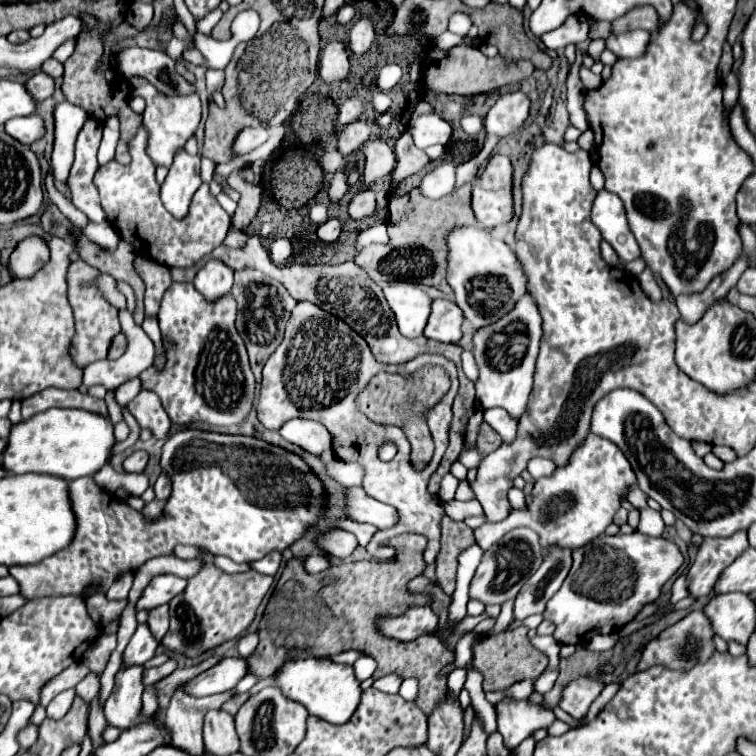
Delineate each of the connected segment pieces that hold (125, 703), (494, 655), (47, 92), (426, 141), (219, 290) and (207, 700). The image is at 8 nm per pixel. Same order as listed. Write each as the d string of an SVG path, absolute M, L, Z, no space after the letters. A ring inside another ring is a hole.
M124 662L116 672L116 684L110 698L104 704L104 714L106 714L106 720L120 730L126 730L144 720L150 720L140 714L142 692L144 692L142 672L144 672L142 666L134 666L134 664L126 666Z
M520 624L510 632L500 632L494 638L482 640L474 648L474 668L484 674L484 690L506 690L514 682L526 680L526 678L538 678L546 670L548 666L546 654L542 654L530 644L526 632L528 632L526 626Z
M38 72L26 82L26 88L32 92L36 100L46 100L54 94L54 78L44 72Z
M428 114L410 120L407 127L413 127L413 141L416 147L424 150L430 144L447 145L452 136L452 126L438 116Z
M208 260L196 274L194 286L206 296L206 300L216 300L230 292L234 282L234 270L222 260Z
M180 684L170 700L168 710L164 712L164 724L172 732L172 744L176 748L182 748L190 754L204 754L202 744L202 718L212 708L222 708L224 702L228 702L236 692L228 690L214 696L196 698L186 692L184 684Z

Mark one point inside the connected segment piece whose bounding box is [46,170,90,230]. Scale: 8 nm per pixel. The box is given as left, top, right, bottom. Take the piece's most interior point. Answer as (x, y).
(79, 219)

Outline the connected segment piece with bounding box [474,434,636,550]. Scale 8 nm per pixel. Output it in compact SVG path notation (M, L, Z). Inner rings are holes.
M588 434L586 440L572 452L564 468L556 468L552 476L540 478L534 484L530 500L524 510L512 508L502 522L484 524L474 530L476 544L480 548L490 548L506 532L526 526L540 536L540 544L556 544L564 548L580 548L600 536L612 522L614 514L620 510L622 496L636 484L636 474L626 460L624 452L596 434Z

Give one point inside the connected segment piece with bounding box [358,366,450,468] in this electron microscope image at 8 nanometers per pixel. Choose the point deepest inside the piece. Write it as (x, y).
(402, 401)

